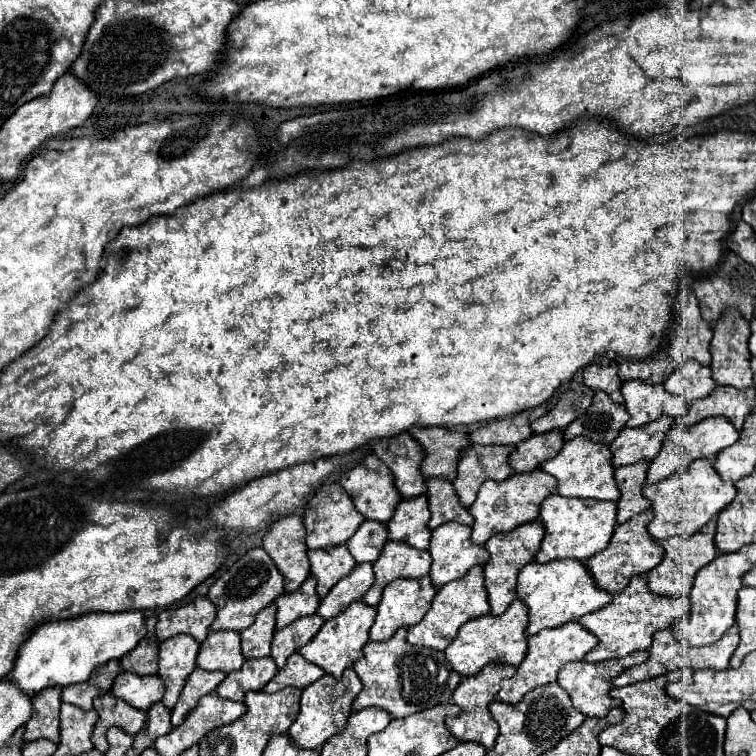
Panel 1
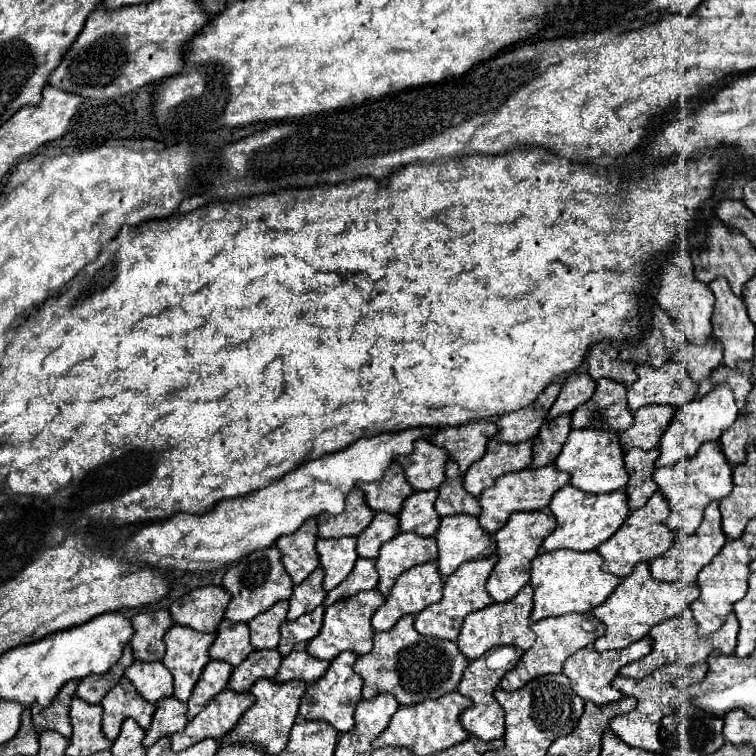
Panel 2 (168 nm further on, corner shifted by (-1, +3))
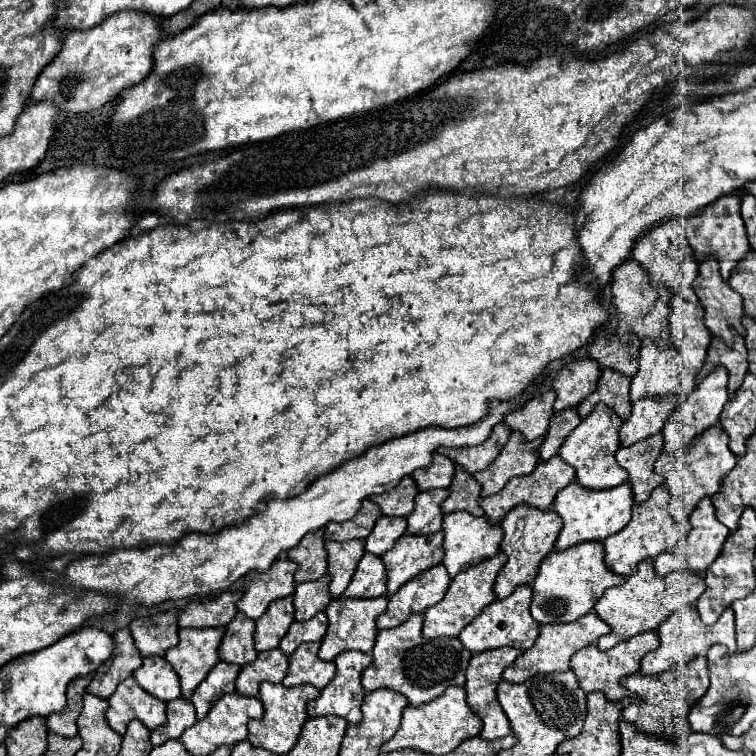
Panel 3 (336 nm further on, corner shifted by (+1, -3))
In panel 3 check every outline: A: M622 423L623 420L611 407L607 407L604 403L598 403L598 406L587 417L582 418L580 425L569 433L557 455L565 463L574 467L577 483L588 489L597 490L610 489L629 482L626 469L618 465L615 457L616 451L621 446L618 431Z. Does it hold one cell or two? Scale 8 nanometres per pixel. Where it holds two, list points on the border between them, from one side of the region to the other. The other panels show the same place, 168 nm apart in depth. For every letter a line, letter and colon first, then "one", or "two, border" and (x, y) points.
A: one

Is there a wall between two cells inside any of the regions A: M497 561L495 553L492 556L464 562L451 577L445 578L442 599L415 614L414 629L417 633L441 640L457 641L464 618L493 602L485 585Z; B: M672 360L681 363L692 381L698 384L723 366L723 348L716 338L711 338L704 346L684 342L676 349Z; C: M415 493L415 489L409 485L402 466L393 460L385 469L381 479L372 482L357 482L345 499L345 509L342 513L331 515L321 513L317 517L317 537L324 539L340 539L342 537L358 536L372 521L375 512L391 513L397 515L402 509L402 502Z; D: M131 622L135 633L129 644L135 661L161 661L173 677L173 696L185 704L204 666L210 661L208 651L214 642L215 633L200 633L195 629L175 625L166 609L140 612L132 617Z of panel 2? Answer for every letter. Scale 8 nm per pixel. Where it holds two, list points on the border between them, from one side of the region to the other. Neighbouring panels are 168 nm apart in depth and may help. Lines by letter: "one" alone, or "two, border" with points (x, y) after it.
A: one
B: one
C: two, border (357, 485), (364, 495), (365, 503), (374, 512)
D: two, border (172, 623), (162, 637), (165, 646), (164, 654), (161, 658), (162, 661)

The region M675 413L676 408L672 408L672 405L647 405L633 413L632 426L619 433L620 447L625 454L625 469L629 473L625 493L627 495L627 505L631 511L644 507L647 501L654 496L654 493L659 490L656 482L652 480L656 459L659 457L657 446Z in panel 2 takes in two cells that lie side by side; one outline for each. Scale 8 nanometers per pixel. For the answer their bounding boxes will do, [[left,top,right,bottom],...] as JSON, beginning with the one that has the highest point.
[[619,405,674,454],[624,448,659,511]]

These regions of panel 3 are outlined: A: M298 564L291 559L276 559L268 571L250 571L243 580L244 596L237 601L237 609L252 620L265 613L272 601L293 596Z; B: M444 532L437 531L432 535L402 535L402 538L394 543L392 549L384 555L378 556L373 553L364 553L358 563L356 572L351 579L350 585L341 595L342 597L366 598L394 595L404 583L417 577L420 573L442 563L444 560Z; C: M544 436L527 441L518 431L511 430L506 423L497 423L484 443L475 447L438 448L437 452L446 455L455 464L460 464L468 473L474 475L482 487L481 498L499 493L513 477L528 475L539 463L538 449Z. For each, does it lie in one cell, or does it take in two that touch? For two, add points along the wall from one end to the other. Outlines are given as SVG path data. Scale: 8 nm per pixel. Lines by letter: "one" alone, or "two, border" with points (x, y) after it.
A: one
B: two, border (381, 556), (386, 576), (389, 595)
C: two, border (511, 430), (505, 444), (493, 461), (484, 468), (472, 473)

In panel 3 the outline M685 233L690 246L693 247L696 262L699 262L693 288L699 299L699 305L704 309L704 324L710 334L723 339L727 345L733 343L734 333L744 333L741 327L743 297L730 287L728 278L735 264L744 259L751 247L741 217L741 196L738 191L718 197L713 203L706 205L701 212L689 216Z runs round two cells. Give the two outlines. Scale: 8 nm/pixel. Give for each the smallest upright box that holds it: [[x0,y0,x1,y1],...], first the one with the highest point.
[[685,191,751,280],[693,256,745,345]]

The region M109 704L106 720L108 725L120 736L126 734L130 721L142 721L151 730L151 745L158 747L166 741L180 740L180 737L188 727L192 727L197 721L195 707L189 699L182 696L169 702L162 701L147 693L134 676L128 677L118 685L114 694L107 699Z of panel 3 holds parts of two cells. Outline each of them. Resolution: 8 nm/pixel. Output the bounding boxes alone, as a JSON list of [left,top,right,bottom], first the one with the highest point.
[[106,676,167,736],[151,696,196,747]]

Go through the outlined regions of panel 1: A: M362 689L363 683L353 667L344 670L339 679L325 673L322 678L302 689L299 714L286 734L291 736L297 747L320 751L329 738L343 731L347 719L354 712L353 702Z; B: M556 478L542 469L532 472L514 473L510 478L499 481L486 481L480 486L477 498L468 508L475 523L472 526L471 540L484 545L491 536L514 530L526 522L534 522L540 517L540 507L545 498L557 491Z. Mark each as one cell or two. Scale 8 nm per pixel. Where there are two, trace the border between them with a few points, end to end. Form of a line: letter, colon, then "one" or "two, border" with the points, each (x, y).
A: one
B: one

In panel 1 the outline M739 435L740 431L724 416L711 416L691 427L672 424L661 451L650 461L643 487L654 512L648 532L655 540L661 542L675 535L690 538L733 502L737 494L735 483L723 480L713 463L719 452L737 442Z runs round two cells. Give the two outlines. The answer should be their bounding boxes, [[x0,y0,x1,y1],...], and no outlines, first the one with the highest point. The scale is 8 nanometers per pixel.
[[646,416,740,484],[643,459,737,542]]

